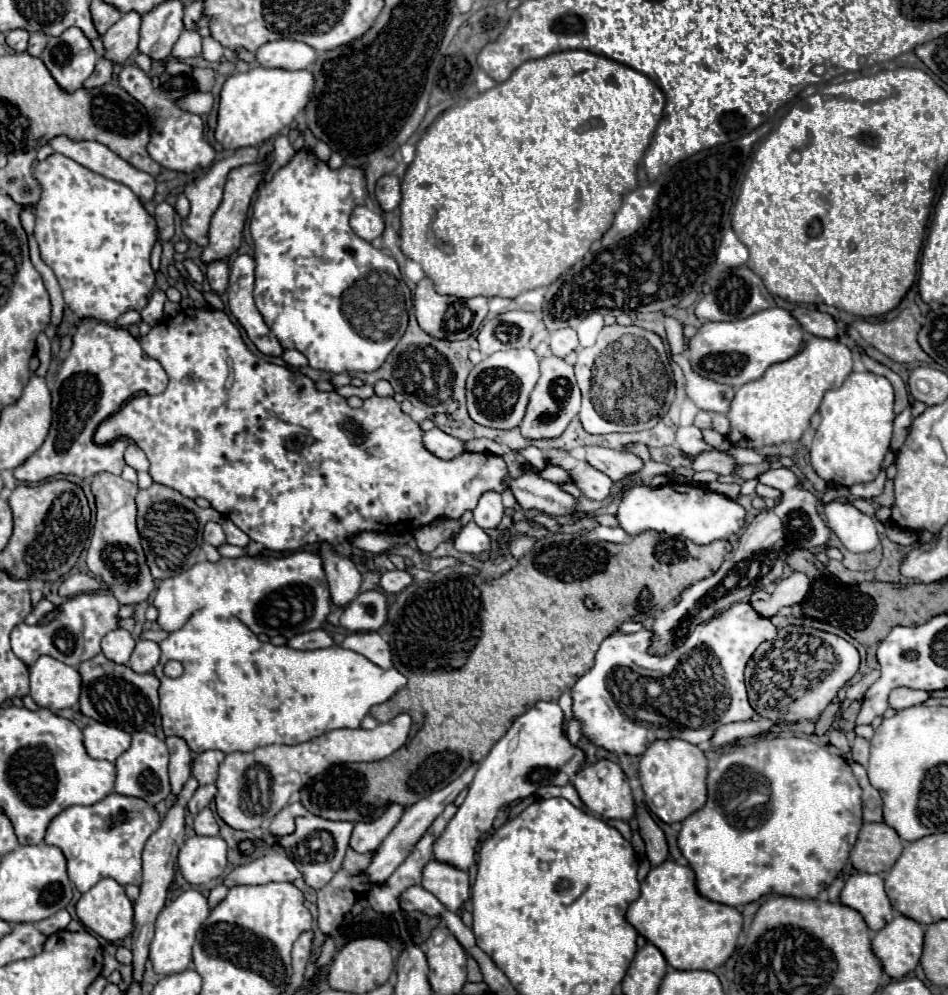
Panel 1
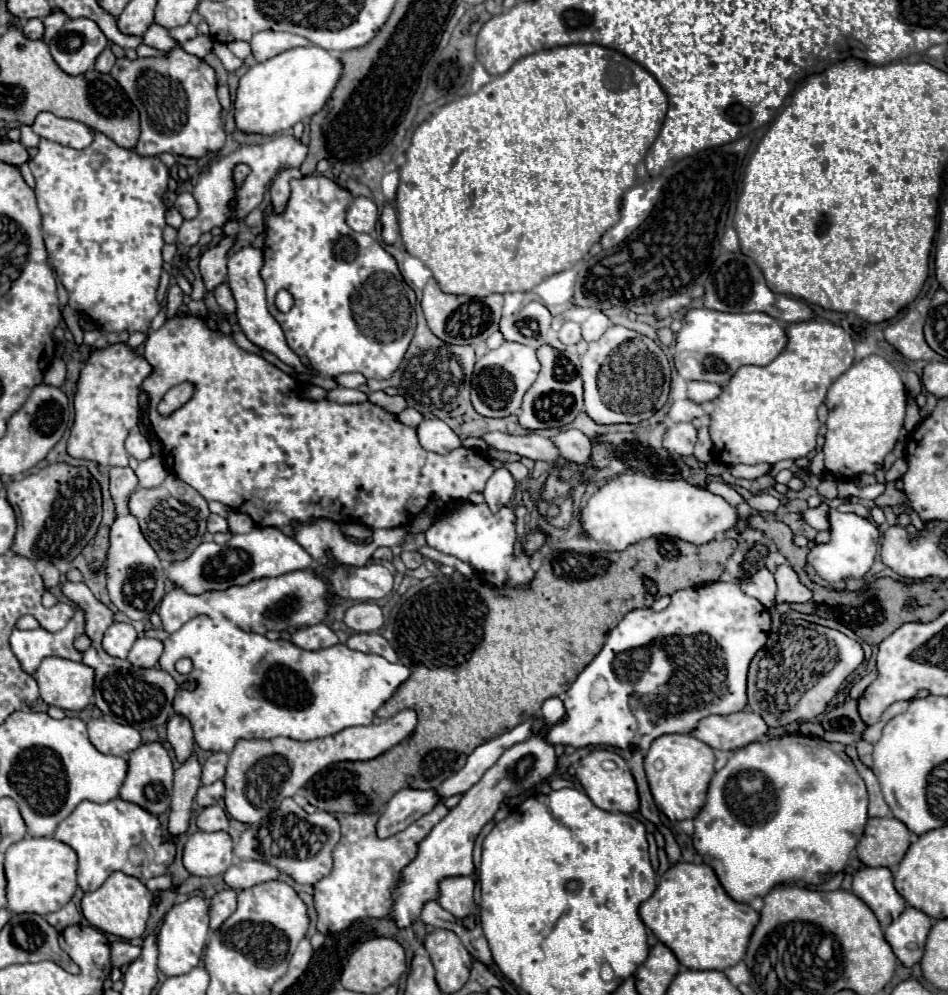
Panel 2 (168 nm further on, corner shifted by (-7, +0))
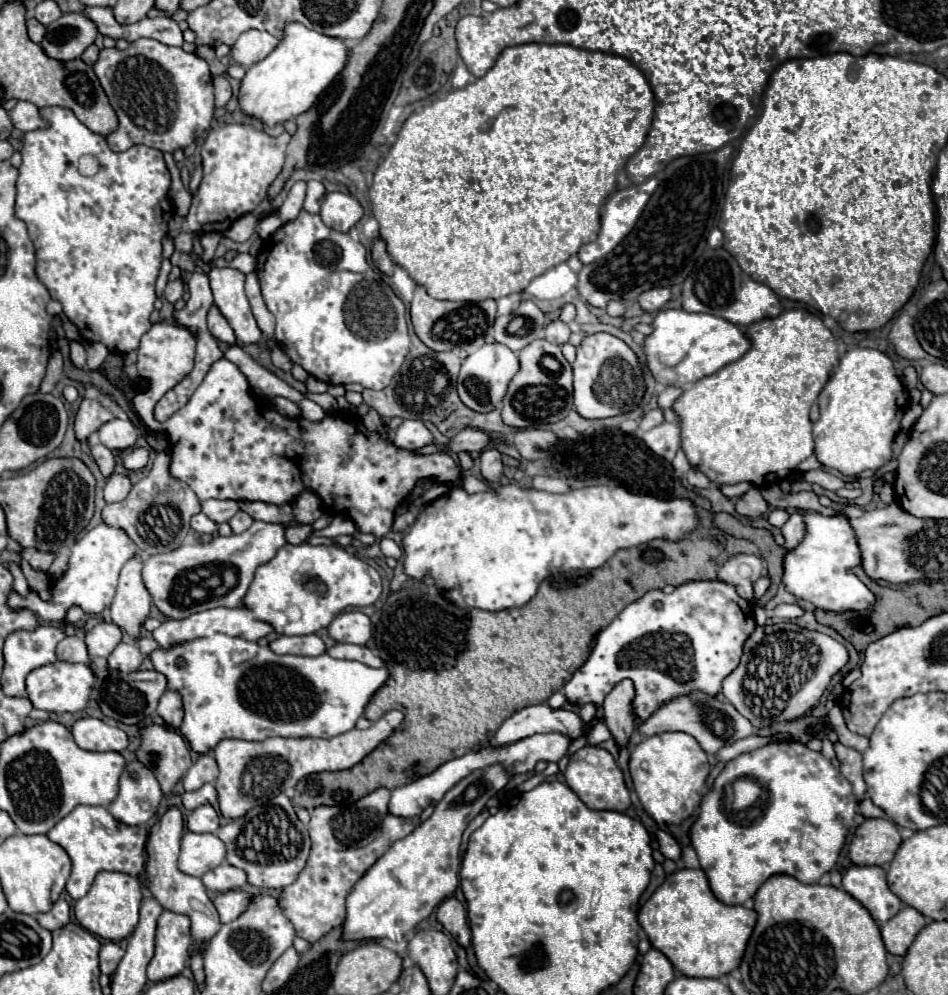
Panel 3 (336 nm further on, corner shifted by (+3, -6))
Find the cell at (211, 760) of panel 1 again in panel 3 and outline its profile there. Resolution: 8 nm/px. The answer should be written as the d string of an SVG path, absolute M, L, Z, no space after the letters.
M202 754L198 762L192 764L192 768L184 776L184 788L186 792L198 790L208 782L214 782L218 776L218 764L212 754Z

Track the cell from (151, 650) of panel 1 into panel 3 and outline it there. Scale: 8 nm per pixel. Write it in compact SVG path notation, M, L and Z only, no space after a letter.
M120 642L114 648L114 652L108 656L108 668L122 670L122 672L134 672L142 664L142 660L144 660L144 656L136 644Z

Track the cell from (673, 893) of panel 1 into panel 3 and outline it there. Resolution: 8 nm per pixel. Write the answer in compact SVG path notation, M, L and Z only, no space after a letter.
M684 868L670 874L650 900L646 900L638 914L638 922L652 946L660 950L678 972L696 978L718 978L740 966L756 924L756 912L720 902L712 894L706 874L700 868Z

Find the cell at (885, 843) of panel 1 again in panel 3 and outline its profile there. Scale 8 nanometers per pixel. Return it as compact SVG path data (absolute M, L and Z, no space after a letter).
M866 818L850 840L848 856L858 866L884 866L894 858L900 842L902 836L892 820Z

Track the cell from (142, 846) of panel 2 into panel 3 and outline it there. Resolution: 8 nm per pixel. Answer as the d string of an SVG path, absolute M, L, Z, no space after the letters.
M76 806L68 816L64 816L50 832L48 838L60 844L72 858L72 874L66 882L68 894L78 900L82 898L98 872L124 872L138 876L144 870L144 848L148 832L144 826L124 826L102 806Z

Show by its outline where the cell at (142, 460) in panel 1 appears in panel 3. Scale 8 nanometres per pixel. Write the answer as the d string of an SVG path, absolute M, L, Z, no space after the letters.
M112 418L98 428L98 442L106 448L132 448L136 444L136 426L128 418Z

